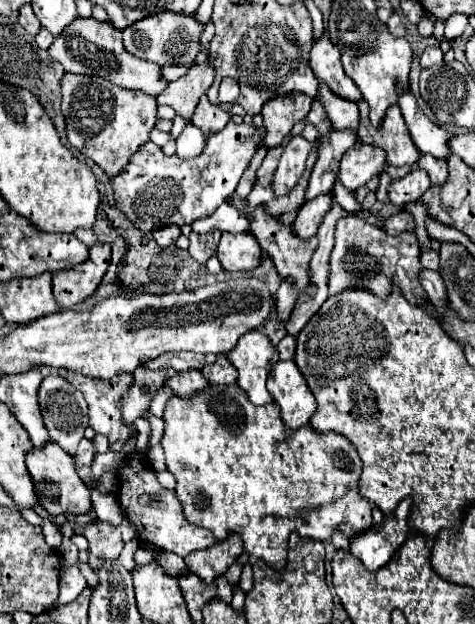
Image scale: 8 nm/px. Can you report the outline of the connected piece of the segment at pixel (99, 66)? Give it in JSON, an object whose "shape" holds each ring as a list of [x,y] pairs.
{"shape":[[[78,17],[78,21],[74,21],[74,25],[70,25],[70,29],[66,29],[66,33],[62,33],[62,37],[54,39],[48,53],[54,61],[62,63],[68,73],[98,75],[98,77],[112,81],[114,85],[118,85],[122,89],[142,91],[150,97],[158,97],[168,85],[168,81],[162,79],[162,73],[160,73],[162,67],[160,65],[138,59],[124,49],[120,29],[116,29],[110,23],[96,21],[92,17],[90,19]]]}

